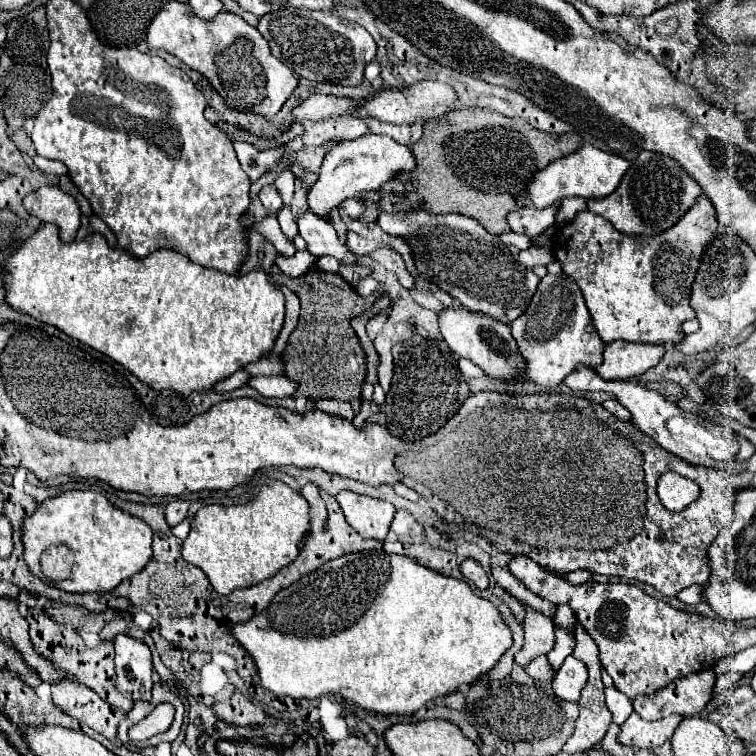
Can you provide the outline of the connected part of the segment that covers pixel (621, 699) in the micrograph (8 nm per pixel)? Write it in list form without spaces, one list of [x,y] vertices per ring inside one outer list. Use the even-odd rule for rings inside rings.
[[[606,688],[606,704],[612,712],[612,722],[616,722],[618,726],[634,712],[632,700],[626,698],[626,694],[622,694],[616,688]]]

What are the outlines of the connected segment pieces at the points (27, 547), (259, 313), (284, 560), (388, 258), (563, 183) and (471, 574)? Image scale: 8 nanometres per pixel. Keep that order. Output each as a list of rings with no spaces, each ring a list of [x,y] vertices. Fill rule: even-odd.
[[[68,490],[46,498],[22,528],[24,560],[34,576],[64,592],[110,592],[124,578],[138,574],[152,556],[152,530],[144,520],[114,508],[102,494],[90,490]],[[64,542],[74,552],[72,574],[66,580],[50,582],[40,572],[40,554],[52,544]]]
[[[40,224],[40,228],[28,238],[24,240],[4,262],[4,278],[2,284],[6,288],[6,304],[10,304],[14,310],[32,316],[38,322],[44,324],[52,324],[56,326],[60,332],[64,332],[66,336],[98,350],[100,354],[106,354],[108,358],[112,358],[114,362],[118,362],[120,366],[124,366],[126,370],[130,370],[142,384],[150,386],[152,390],[174,390],[178,394],[188,396],[190,392],[206,392],[212,390],[212,386],[222,380],[232,376],[236,370],[244,368],[250,362],[258,362],[262,354],[270,352],[270,348],[274,346],[276,336],[282,330],[282,322],[284,322],[284,294],[268,282],[268,276],[264,270],[256,270],[256,272],[248,272],[244,276],[238,274],[224,274],[218,272],[214,268],[206,268],[200,266],[196,262],[192,262],[188,256],[182,256],[178,252],[172,250],[156,250],[152,254],[148,254],[146,258],[134,258],[132,254],[128,254],[126,250],[120,248],[110,248],[106,244],[106,238],[102,234],[88,234],[84,240],[76,242],[62,242],[58,238],[58,230],[54,224]]]
[[[270,478],[256,500],[240,506],[202,506],[192,518],[190,534],[182,542],[180,554],[186,562],[204,570],[216,592],[232,592],[234,588],[258,584],[290,564],[298,556],[300,542],[308,530],[308,502],[300,492]]]
[[[386,247],[376,248],[376,250],[372,250],[368,255],[387,269],[395,272],[398,280],[400,280],[400,284],[402,284],[404,288],[408,288],[408,290],[414,288],[414,282],[416,282],[414,276],[410,276],[410,274],[406,272],[403,259],[393,249]]]
[[[592,144],[580,146],[576,152],[558,158],[550,162],[542,172],[536,174],[536,178],[530,184],[530,190],[526,192],[528,202],[532,202],[536,208],[548,208],[554,204],[560,204],[560,200],[568,196],[580,196],[580,198],[606,198],[614,188],[618,186],[620,178],[624,176],[626,168],[630,166],[628,160],[614,156],[610,152],[602,152],[594,148]]]
[[[464,560],[462,564],[460,564],[460,572],[464,574],[464,578],[466,580],[470,580],[470,582],[474,582],[474,586],[478,588],[478,590],[486,590],[488,588],[488,576],[486,576],[486,572],[482,570],[482,566],[478,564],[478,562],[474,562],[474,560]]]

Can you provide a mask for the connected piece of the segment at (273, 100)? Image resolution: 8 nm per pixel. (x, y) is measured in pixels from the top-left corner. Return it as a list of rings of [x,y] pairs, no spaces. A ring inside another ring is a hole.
[[[168,2],[150,22],[146,42],[150,50],[166,50],[204,74],[224,102],[238,112],[272,118],[298,86],[294,72],[272,56],[258,28],[232,12],[220,12],[214,20],[202,20],[192,14],[188,4]]]

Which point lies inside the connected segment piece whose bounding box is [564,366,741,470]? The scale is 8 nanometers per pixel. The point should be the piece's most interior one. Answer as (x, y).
(701, 443)

